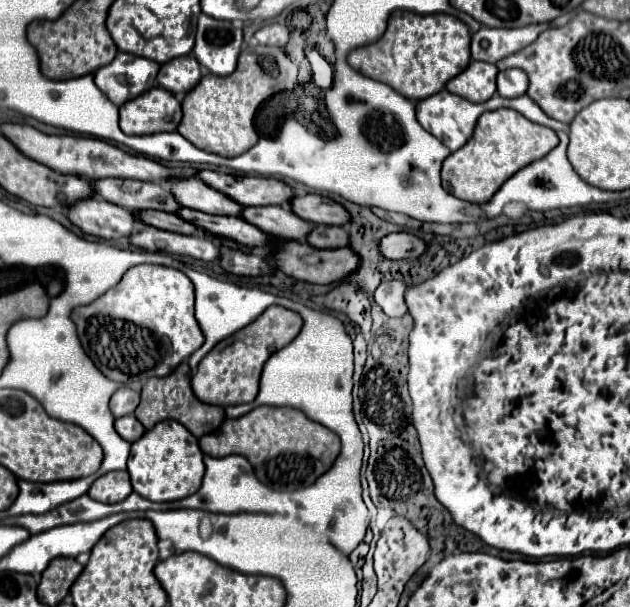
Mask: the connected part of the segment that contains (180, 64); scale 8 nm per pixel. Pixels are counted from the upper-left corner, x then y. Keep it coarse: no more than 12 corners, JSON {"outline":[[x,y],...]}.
{"outline":[[193,55],[161,65],[157,81],[171,93],[187,93],[203,71]]}

